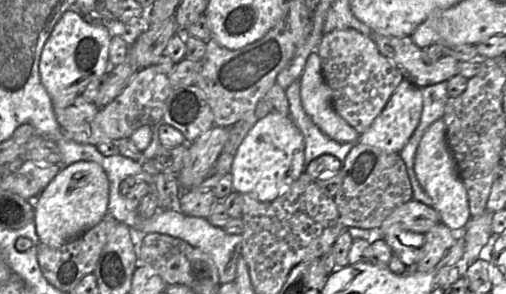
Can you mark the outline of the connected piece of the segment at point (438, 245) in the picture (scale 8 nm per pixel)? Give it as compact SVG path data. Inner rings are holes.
M438 223L425 234L423 257L409 271L429 272L440 262L447 250L462 237L463 230L452 230Z

